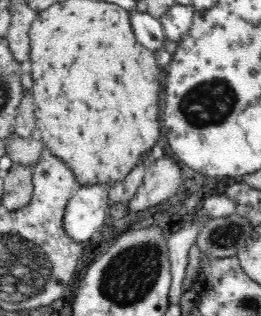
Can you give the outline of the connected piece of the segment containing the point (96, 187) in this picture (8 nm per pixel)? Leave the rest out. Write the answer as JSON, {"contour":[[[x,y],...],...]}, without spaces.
{"contour":[[[101,183],[80,185],[69,198],[63,214],[64,228],[69,237],[87,243],[93,233],[105,225],[109,206],[108,186]]]}

